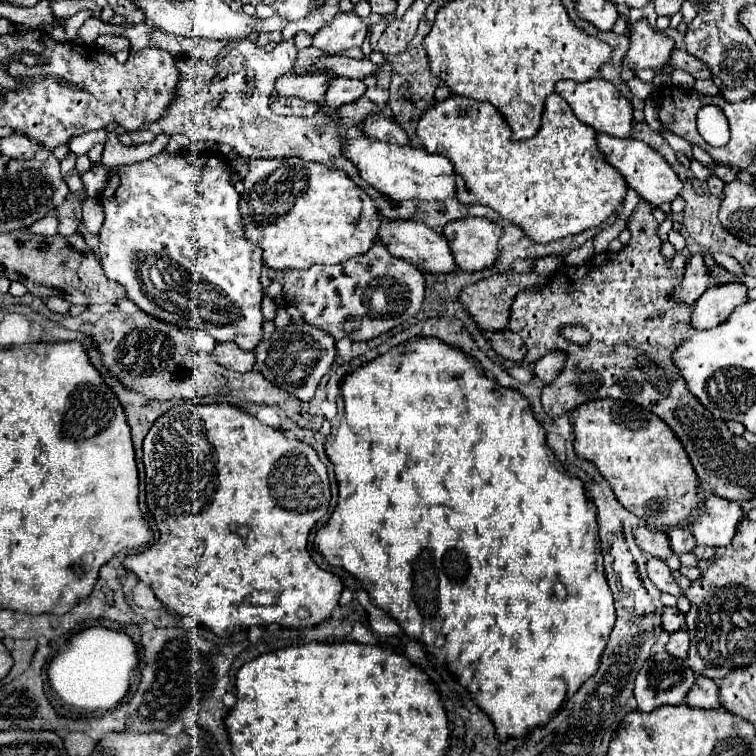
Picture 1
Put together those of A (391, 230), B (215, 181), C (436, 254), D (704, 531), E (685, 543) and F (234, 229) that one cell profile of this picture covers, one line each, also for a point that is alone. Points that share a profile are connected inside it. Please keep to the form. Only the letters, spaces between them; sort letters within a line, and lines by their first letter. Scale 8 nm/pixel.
A C
B F
D
E

